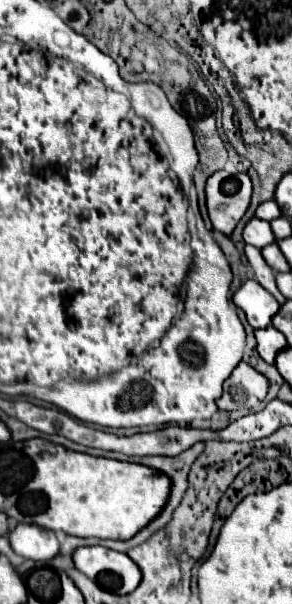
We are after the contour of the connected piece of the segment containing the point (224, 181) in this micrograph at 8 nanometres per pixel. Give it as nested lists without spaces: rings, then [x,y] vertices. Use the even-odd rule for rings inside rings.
[[[218,170],[216,174],[212,174],[206,182],[206,204],[208,204],[208,216],[214,230],[230,236],[236,224],[240,222],[240,218],[246,214],[250,206],[250,196],[252,196],[252,182],[244,172],[232,174],[226,170]]]

